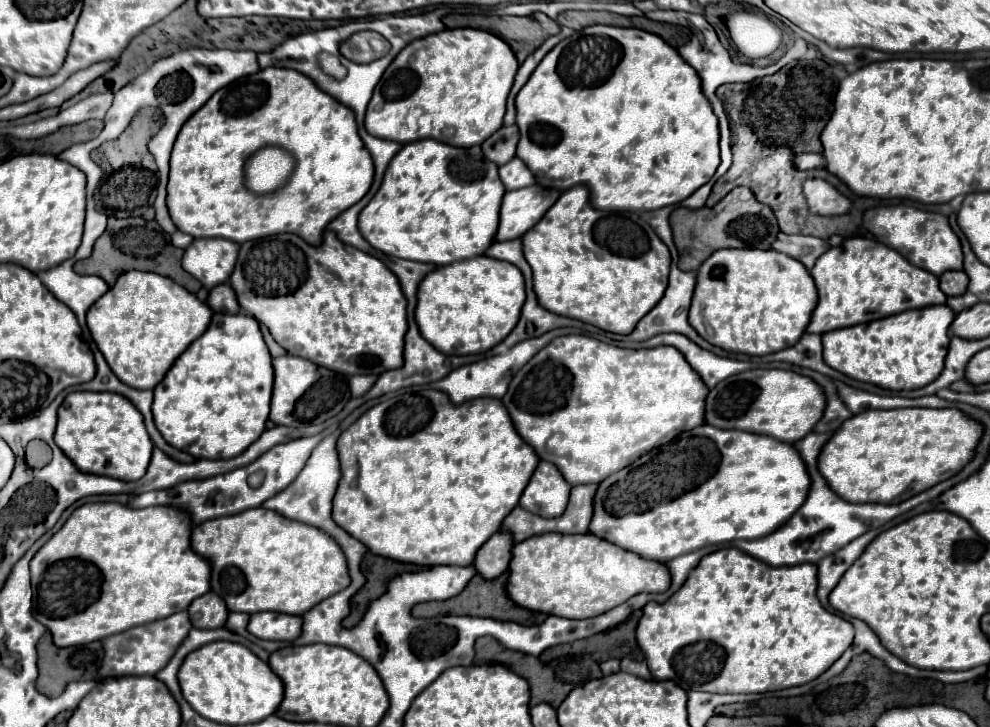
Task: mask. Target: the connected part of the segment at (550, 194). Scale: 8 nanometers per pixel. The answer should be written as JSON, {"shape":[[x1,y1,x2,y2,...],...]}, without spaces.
{"shape":[[540,185,508,191,502,199,500,225,494,239,510,241,522,237,544,217,544,213,556,203,558,195,558,189,546,189]]}

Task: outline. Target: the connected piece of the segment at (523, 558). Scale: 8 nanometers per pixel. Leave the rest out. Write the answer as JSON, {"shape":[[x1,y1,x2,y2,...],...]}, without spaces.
{"shape":[[546,533,530,537,512,549,508,575,508,597,536,613,590,619,602,615,638,593,664,593,670,587,670,573,658,561,646,561,640,555,620,549,596,535,560,535]]}

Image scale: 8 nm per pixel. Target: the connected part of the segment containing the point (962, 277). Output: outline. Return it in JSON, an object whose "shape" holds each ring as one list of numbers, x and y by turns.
{"shape":[[946,271,940,275,940,289,948,297,956,297,958,293,964,293,968,285,968,277,964,271]]}

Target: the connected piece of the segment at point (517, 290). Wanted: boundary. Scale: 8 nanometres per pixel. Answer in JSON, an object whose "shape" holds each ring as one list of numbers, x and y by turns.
{"shape":[[474,257,428,273,418,285,414,315,422,337,434,349,444,355,472,355,492,349,516,327,524,299,524,277,518,267,508,261]]}

